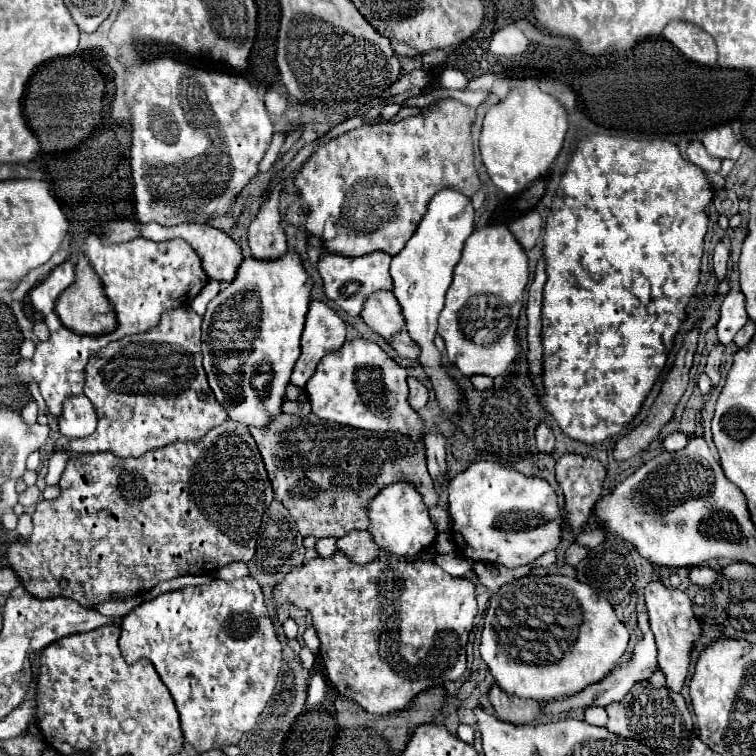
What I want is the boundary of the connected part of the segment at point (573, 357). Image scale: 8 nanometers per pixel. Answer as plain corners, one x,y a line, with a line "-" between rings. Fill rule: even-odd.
587,134
579,140
577,150
561,178
559,190
553,196
551,212
545,222
545,238
543,238
547,282
543,286
543,308
541,308
541,320
543,320
541,338
545,348
543,352
545,396
541,398
541,406
569,438
585,444
599,444
611,436
617,436
635,418
635,414
639,414
647,394
651,392
655,380
665,368
667,354
673,348
673,338
685,320
685,306
699,282
703,238
707,234
707,222
709,222
705,210
711,198
713,198
711,180
705,176
705,172
699,166
683,158
679,148
669,140
627,140
607,134

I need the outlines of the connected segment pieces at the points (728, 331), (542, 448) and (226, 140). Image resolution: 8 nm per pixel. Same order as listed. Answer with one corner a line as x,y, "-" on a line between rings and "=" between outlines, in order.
733,286
723,304
721,304
721,318
716,324
716,332
719,341
723,345
733,342
735,334
745,326
747,312
745,312
745,296
739,286
=
543,420
539,424
539,428
537,428
537,448
539,448
539,452
551,454
553,452
553,444
551,442
555,442
555,434
553,434
549,422
=
171,56
153,58
143,64
131,64
125,72
125,102
131,112
131,128
133,128
133,140
131,140
131,176
135,182
133,196
135,196
135,210
137,210
137,222
149,224
157,222
163,226
175,226
183,222
209,222
213,218
225,216
239,192
249,184
249,180
257,174
257,166
267,152
271,138
273,138
273,124
269,118
269,112
265,108
265,102
257,94
257,86
253,86
249,80
245,80
241,74
225,74
225,72
209,72
195,68
191,64
179,62

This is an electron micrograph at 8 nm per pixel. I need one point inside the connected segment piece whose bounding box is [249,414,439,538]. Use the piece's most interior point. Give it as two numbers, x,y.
326,473

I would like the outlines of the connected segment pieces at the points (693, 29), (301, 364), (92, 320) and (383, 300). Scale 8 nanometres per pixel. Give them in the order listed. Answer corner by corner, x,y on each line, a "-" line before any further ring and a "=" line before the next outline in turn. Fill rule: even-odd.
673,20
663,28
663,36
673,42
689,60
705,66
717,64
715,40
711,40
711,36
707,36
699,26
683,20
=
311,302
301,336
301,356
291,374
291,384
305,388
319,360
345,342
345,322
323,302
=
75,276
75,282
59,296
56,312
62,324
77,334
107,334
115,328
115,312
103,292
99,276
=
379,290
367,296
361,318
371,330
381,334
385,340
387,336
395,336
395,332
405,328
403,314
399,312
399,302
395,300
393,292
387,290

